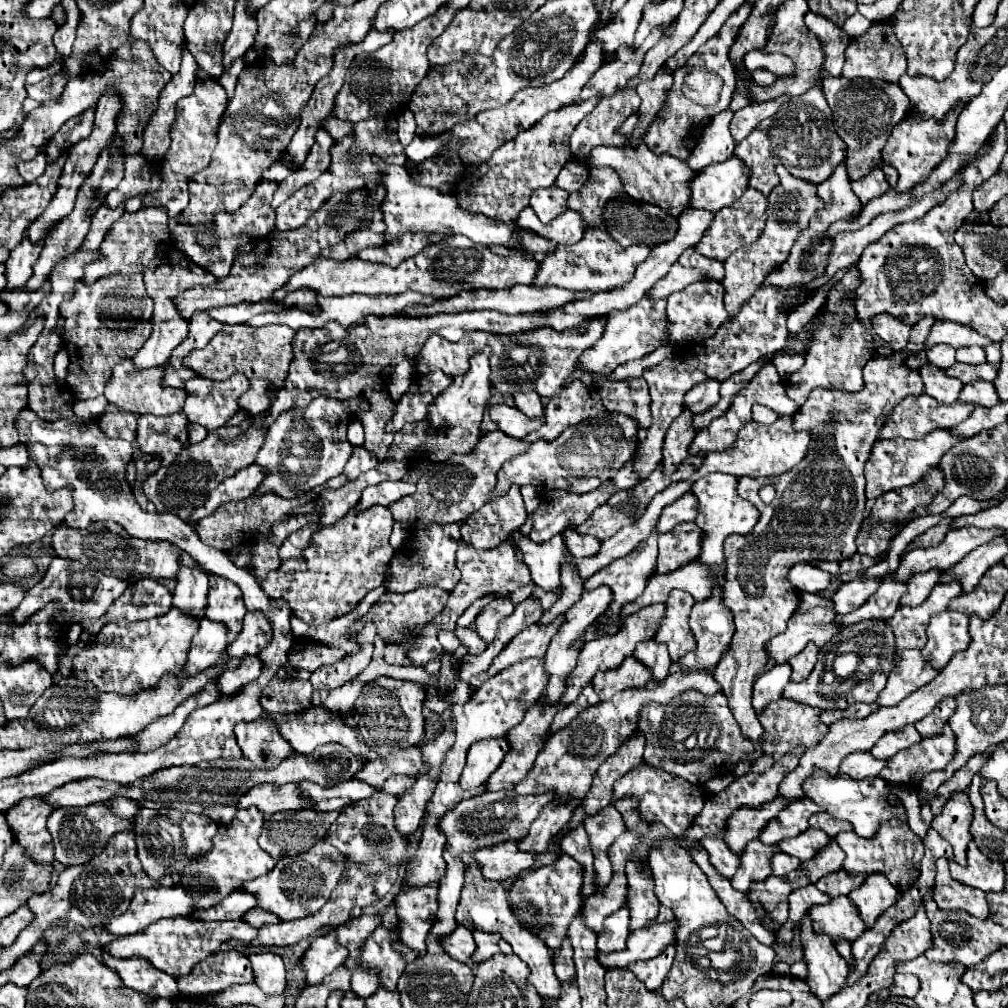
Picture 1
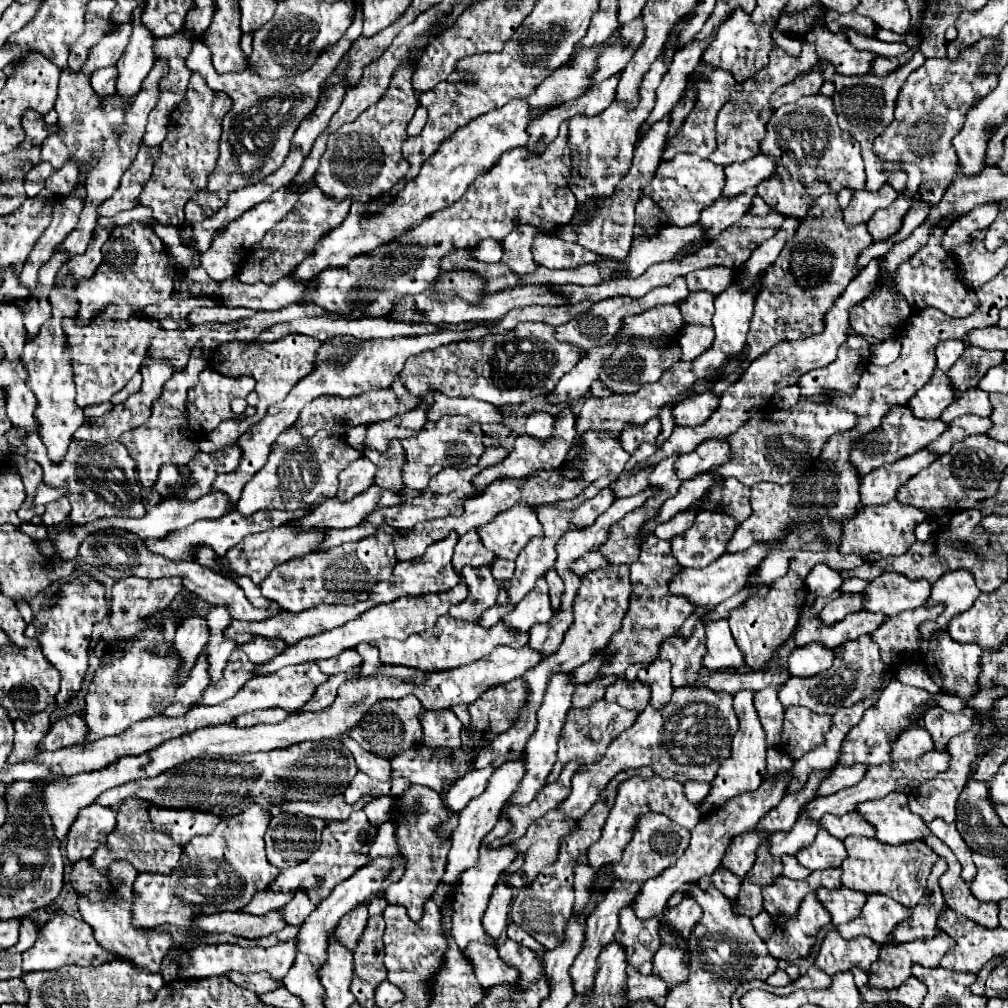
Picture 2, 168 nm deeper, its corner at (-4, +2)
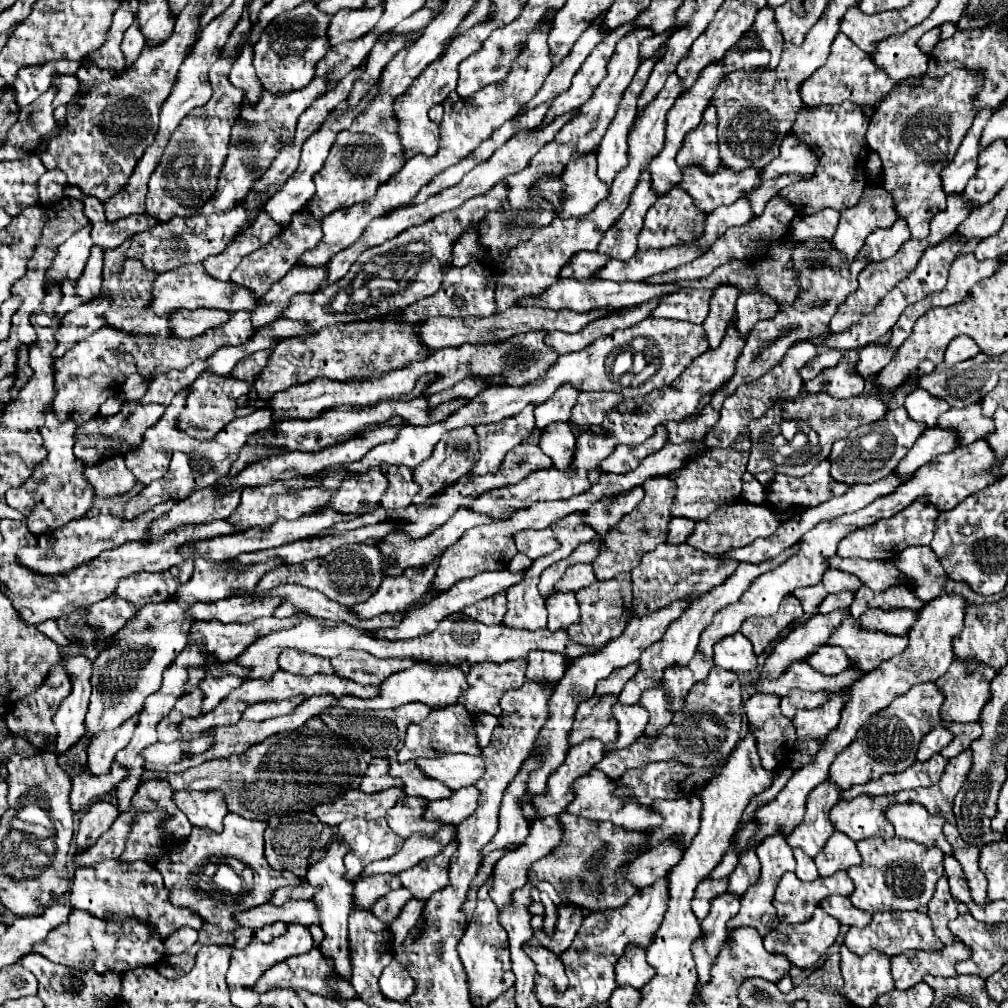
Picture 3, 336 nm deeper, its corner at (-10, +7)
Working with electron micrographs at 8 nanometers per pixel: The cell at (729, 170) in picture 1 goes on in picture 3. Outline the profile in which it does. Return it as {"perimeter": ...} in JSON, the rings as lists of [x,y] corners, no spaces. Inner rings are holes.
{"perimeter":[[[788,136],[780,146],[780,154],[768,166],[764,166],[760,178],[770,180],[782,174],[810,176],[816,170],[816,164],[818,158],[812,154],[812,150],[806,144],[802,144],[798,138]]]}

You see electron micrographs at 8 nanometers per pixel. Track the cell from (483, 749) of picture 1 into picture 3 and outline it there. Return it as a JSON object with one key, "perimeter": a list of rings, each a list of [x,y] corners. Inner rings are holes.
{"perimeter":[[[466,786],[456,790],[452,798],[444,798],[440,802],[430,802],[426,808],[426,818],[428,820],[438,820],[448,822],[448,824],[460,824],[464,818],[468,818],[476,810],[478,802],[478,790],[476,786]]]}

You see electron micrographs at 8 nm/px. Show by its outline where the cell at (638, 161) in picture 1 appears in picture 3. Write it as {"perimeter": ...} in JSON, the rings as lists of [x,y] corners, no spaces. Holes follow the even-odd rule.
{"perimeter":[[[688,166],[682,170],[682,180],[676,188],[688,192],[694,200],[694,206],[702,214],[736,202],[744,192],[756,188],[760,170],[728,170],[728,166],[718,166],[716,174],[704,174],[700,166]]]}

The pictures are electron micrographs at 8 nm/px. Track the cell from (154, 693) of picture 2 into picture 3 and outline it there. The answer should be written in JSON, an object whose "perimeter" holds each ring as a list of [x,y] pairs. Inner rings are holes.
{"perimeter":[[[136,718],[124,722],[118,732],[104,732],[100,738],[90,738],[88,742],[88,770],[92,774],[104,774],[110,770],[110,764],[118,750],[122,750],[136,728]]]}

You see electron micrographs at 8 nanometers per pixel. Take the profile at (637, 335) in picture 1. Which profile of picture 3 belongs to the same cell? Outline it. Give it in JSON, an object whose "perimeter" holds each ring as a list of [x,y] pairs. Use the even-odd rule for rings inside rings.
{"perimeter":[[[560,386],[552,398],[536,406],[536,428],[544,428],[552,422],[568,422],[572,416],[572,406],[576,404],[576,394],[580,394],[580,390],[572,390],[572,386]]]}

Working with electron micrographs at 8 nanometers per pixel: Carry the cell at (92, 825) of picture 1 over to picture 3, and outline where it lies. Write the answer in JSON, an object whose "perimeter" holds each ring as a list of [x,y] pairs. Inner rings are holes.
{"perimeter":[[[94,802],[80,818],[80,828],[78,828],[78,850],[86,850],[90,848],[110,826],[112,822],[118,818],[118,808],[110,802]]]}

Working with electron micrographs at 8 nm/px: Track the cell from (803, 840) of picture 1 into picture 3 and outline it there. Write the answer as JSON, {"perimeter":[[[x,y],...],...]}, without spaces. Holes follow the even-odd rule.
{"perimeter":[[[836,830],[814,860],[820,876],[832,876],[838,870],[848,870],[850,866],[860,864],[860,854],[854,840]]]}

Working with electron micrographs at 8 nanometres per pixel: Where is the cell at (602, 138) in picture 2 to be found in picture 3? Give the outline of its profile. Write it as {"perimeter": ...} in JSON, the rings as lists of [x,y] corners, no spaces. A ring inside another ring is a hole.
{"perimeter":[[[596,150],[578,154],[568,162],[564,170],[564,208],[560,218],[570,218],[570,216],[582,216],[588,214],[596,208],[600,200],[608,196],[608,186],[600,182],[596,174]]]}

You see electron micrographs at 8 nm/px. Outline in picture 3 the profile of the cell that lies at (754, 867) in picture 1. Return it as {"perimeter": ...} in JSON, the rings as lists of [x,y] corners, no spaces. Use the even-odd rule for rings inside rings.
{"perimeter":[[[828,780],[822,782],[820,786],[816,786],[808,794],[804,820],[786,838],[786,842],[792,848],[802,848],[808,856],[814,858],[824,848],[824,844],[828,842],[828,838],[834,832],[834,826],[828,820],[828,812],[838,802],[838,796],[840,796],[840,792]]]}

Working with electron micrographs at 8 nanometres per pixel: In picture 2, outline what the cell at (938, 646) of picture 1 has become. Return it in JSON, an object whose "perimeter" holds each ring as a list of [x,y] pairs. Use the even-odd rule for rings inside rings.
{"perimeter":[[[936,635],[930,641],[930,655],[926,655],[926,671],[930,673],[932,681],[940,687],[940,691],[948,695],[960,697],[964,703],[980,691],[980,657],[982,649],[974,647],[974,643],[954,643],[950,635]]]}

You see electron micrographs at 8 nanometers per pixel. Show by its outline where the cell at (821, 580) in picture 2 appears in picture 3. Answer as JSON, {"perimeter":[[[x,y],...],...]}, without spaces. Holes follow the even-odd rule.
{"perimeter":[[[828,568],[822,576],[822,584],[826,588],[826,592],[834,594],[834,592],[842,592],[842,590],[852,590],[856,592],[862,582],[854,576],[854,574],[848,574],[848,572],[840,572],[840,570],[834,570],[834,568]]]}

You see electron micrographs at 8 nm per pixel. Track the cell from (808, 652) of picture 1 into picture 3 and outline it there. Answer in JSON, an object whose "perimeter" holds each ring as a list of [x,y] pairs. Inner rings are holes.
{"perimeter":[[[824,644],[816,650],[816,654],[812,654],[812,658],[808,658],[808,664],[820,674],[840,674],[850,666],[850,660],[840,646]]]}

